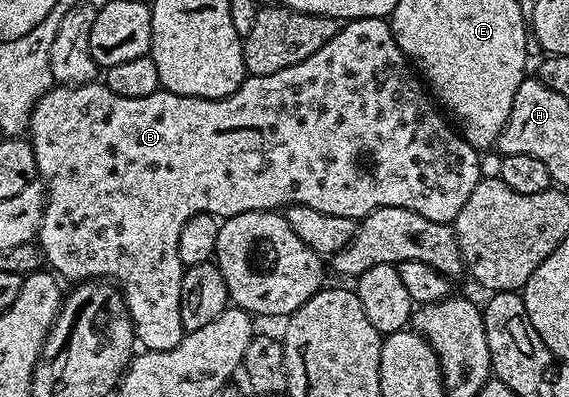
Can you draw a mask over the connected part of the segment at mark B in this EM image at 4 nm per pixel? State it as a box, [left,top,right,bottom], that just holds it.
[28,17,484,351]

